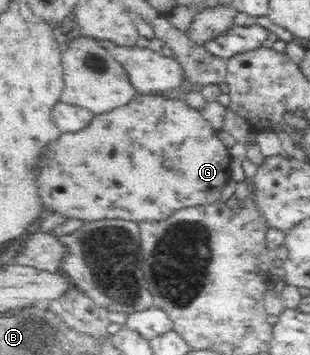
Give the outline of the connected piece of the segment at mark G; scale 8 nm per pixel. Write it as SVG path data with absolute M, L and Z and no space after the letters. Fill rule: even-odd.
M136 92L131 102L125 106L120 106L106 113L96 114L92 118L92 122L86 128L82 128L80 132L62 134L52 144L48 144L47 151L42 155L38 178L36 178L38 196L40 196L40 202L42 202L42 208L48 214L60 214L60 216L64 216L67 220L74 218L74 220L85 220L86 223L118 218L139 223L164 220L172 216L172 214L177 213L178 210L216 202L219 200L224 186L229 182L231 173L229 148L218 139L217 133L218 130L212 128L208 120L204 120L204 116L202 116L200 111L192 108L192 106L188 106L183 101L174 98L168 99L164 94Z

